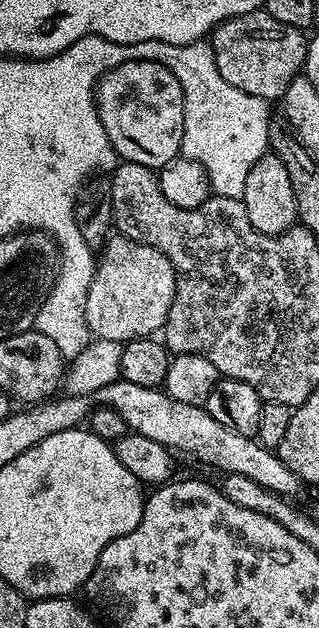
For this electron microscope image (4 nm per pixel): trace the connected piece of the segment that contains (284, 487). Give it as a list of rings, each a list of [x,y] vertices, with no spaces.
[[[121,379],[99,389],[94,401],[97,406],[118,411],[131,432],[146,435],[146,439],[154,439],[154,443],[167,445],[173,451],[181,449],[197,457],[202,464],[221,469],[221,474],[246,475],[246,479],[254,479],[254,483],[262,483],[262,487],[289,499],[295,498],[295,493],[302,489],[298,475],[282,463],[275,451],[260,444],[255,437],[238,435],[238,431],[222,427],[205,406],[178,403],[178,399],[164,392],[163,388],[138,387],[138,383]]]

